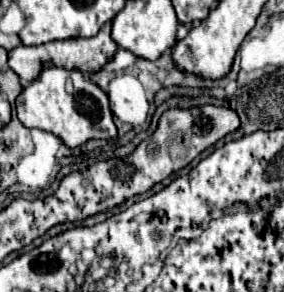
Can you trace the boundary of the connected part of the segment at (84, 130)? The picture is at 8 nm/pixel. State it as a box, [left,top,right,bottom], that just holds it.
[17,68,117,148]

